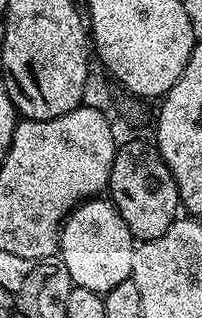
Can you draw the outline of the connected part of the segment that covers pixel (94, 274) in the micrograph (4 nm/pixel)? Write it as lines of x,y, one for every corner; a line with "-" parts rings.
99,196
75,206
62,223
60,261
73,285
103,295
116,288
120,280
132,277
135,245
136,239
128,224
124,224
120,212
116,212
114,203

